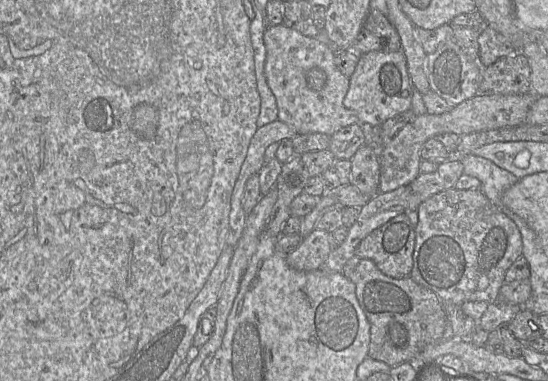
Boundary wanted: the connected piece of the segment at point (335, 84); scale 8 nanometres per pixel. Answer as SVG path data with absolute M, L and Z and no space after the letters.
M269 25L264 33L266 48L265 75L276 99L278 120L288 124L297 134L322 133L331 136L343 127L359 123L358 117L344 106L343 100L349 88L349 78L334 63L334 47L314 37L286 27Z

